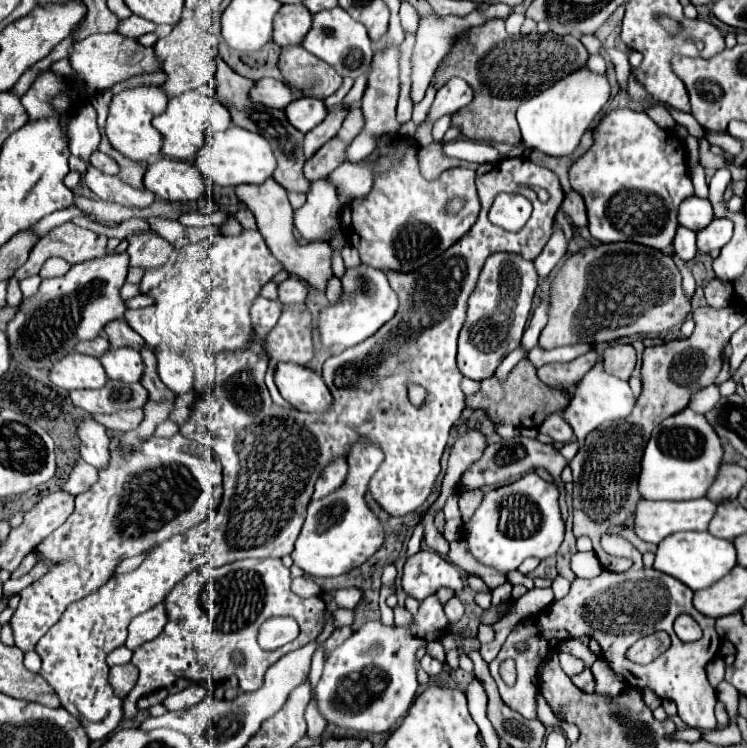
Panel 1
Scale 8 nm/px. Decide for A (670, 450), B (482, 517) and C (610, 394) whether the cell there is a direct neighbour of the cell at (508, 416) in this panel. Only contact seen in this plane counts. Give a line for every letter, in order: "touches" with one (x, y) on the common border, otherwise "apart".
A: apart
B: apart
C: touches (566, 405)

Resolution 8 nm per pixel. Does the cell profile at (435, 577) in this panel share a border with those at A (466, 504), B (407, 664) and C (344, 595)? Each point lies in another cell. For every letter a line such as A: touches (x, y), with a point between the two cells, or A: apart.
A: apart
B: touches (427, 596)
C: apart

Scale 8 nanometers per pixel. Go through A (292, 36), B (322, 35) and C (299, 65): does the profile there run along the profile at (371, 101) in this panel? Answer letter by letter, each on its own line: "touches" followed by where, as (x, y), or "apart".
A: apart
B: touches (371, 60)
C: apart

